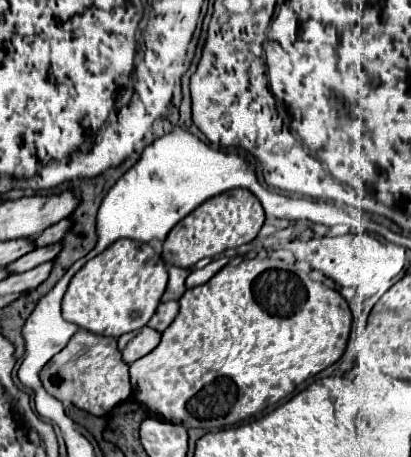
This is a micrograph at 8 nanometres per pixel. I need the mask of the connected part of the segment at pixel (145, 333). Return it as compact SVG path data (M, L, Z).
M142 327L134 333L126 333L118 339L118 349L124 357L124 361L130 365L136 359L148 355L154 347L158 347L160 343L160 333L156 329L150 327Z

